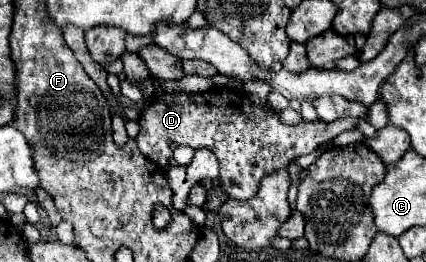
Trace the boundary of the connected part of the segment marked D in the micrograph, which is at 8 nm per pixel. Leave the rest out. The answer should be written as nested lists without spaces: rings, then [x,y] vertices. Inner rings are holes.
[[[213,87],[211,93],[199,95],[159,95],[143,109],[139,119],[141,131],[137,135],[139,151],[151,157],[157,165],[167,165],[173,157],[169,143],[197,147],[209,147],[219,161],[219,179],[227,197],[251,199],[257,193],[261,177],[283,169],[293,157],[307,155],[323,143],[331,143],[345,129],[357,127],[357,117],[343,117],[331,123],[325,121],[301,121],[299,125],[283,125],[271,107],[255,105],[243,91],[229,87]]]

